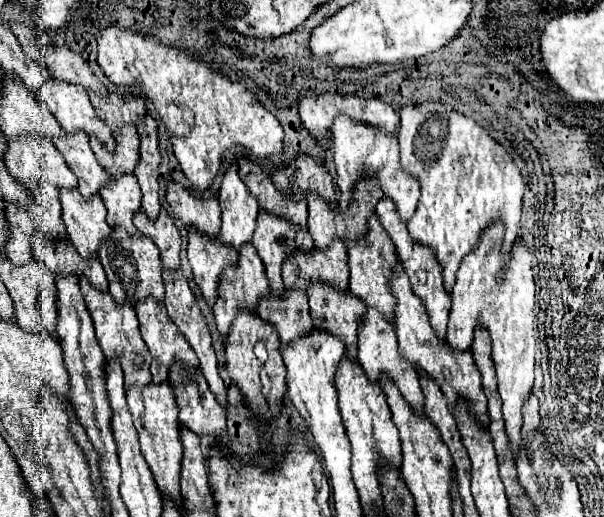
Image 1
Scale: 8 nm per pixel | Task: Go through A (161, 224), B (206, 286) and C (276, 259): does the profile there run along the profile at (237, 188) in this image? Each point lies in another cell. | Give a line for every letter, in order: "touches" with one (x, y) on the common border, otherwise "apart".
A: apart
B: touches (226, 245)
C: touches (255, 224)

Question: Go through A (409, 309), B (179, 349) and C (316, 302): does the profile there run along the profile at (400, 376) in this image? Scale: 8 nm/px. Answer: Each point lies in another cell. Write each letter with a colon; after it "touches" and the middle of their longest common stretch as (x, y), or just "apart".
A: touches (399, 350)
B: apart
C: touches (358, 332)

